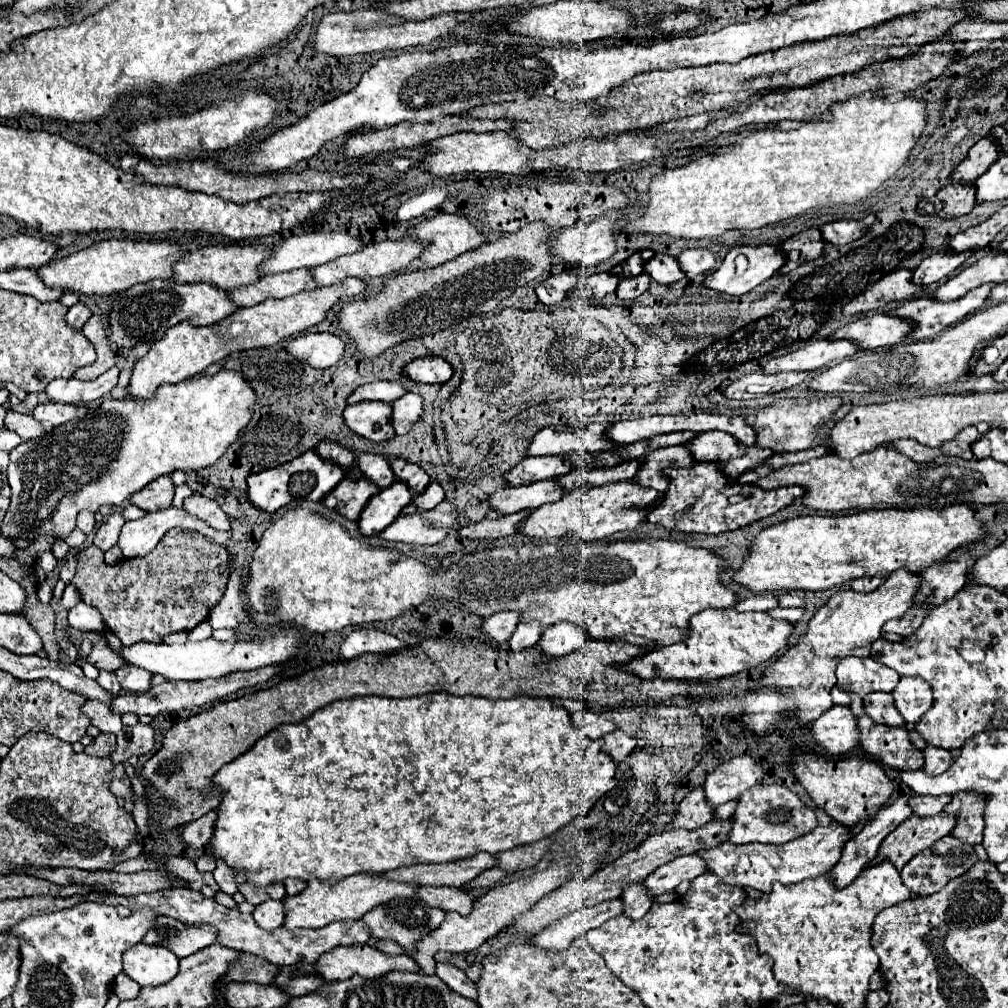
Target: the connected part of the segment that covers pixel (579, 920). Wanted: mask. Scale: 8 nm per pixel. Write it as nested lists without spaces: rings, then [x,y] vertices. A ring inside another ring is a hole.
[[[621,899],[617,901],[603,901],[601,905],[585,907],[569,917],[561,917],[561,921],[555,921],[553,925],[545,927],[539,935],[535,935],[531,941],[539,945],[541,949],[551,949],[551,951],[563,951],[571,945],[571,941],[589,929],[601,927],[605,921],[611,917],[617,917],[623,913]]]

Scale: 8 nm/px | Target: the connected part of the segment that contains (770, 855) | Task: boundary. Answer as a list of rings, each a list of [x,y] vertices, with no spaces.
[[[831,821],[829,825],[819,825],[805,837],[797,837],[785,845],[763,845],[763,843],[721,843],[713,849],[701,851],[699,855],[705,859],[711,873],[715,873],[723,883],[737,887],[753,887],[763,893],[771,893],[775,881],[783,885],[799,883],[807,877],[817,877],[831,871],[845,847],[845,843],[853,837],[853,827]]]

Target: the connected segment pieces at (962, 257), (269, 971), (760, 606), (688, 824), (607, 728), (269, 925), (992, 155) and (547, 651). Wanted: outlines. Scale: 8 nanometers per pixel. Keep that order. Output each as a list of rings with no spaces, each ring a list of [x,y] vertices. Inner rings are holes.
[[[951,251],[935,253],[935,255],[927,257],[925,261],[921,261],[917,269],[913,269],[911,281],[915,285],[931,285],[935,281],[941,281],[969,257],[971,257],[971,251],[967,251],[967,253],[951,253]]]
[[[241,953],[239,961],[235,961],[229,971],[225,973],[225,981],[251,981],[259,985],[271,985],[271,981],[277,975],[277,965],[251,955],[251,953]]]
[[[769,593],[769,595],[755,595],[745,601],[739,601],[735,609],[737,611],[769,611],[769,609],[775,609],[777,605],[779,605],[779,597]]]
[[[697,787],[693,791],[687,793],[687,797],[679,803],[677,815],[673,819],[673,827],[675,829],[697,829],[703,827],[705,823],[709,823],[715,815],[715,809],[709,807],[709,803],[705,801],[705,791],[703,787]]]
[[[583,711],[581,713],[573,713],[571,715],[571,721],[587,735],[587,737],[591,737],[591,739],[599,739],[599,737],[603,737],[603,735],[607,735],[607,733],[611,733],[611,731],[615,731],[617,727],[615,727],[615,723],[611,723],[611,721],[607,721],[607,719],[603,719],[603,717],[587,717],[587,715],[583,715]]]
[[[269,899],[269,901],[261,903],[261,905],[257,905],[255,911],[253,911],[253,919],[265,931],[273,931],[273,929],[281,927],[283,925],[283,919],[285,919],[283,901]]]
[[[983,137],[977,145],[971,147],[969,155],[965,157],[965,161],[961,161],[957,171],[953,171],[951,181],[973,183],[977,177],[981,177],[981,173],[989,169],[989,165],[993,165],[993,161],[997,161],[997,157],[999,157],[997,143],[991,137]]]
[[[559,621],[557,625],[551,625],[543,631],[539,647],[543,649],[545,657],[561,657],[581,647],[583,641],[585,633],[579,625],[571,625],[571,621]]]

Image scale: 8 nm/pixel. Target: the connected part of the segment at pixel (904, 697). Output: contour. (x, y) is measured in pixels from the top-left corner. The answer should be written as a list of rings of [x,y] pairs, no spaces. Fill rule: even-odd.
[[[901,677],[897,687],[893,689],[893,697],[895,707],[907,723],[921,721],[923,713],[933,705],[931,687],[927,681],[921,681],[919,677]]]

